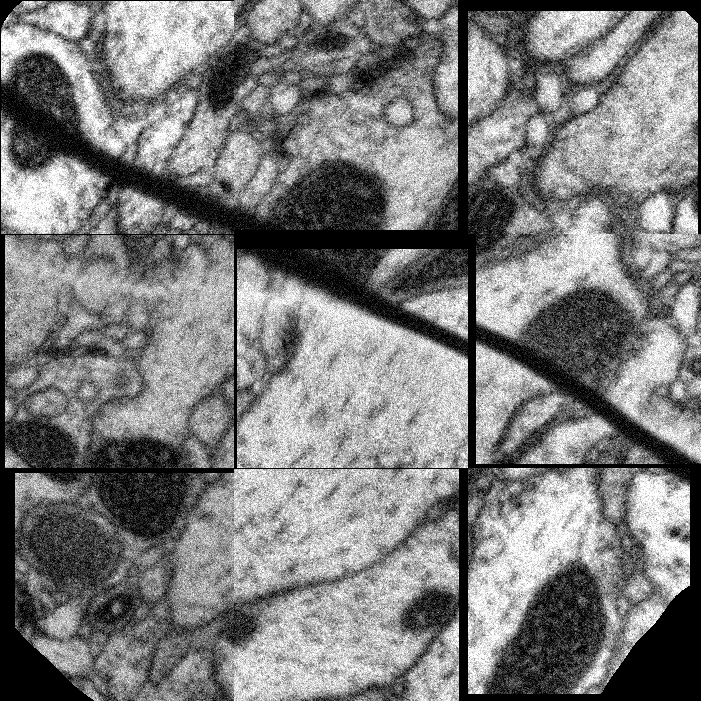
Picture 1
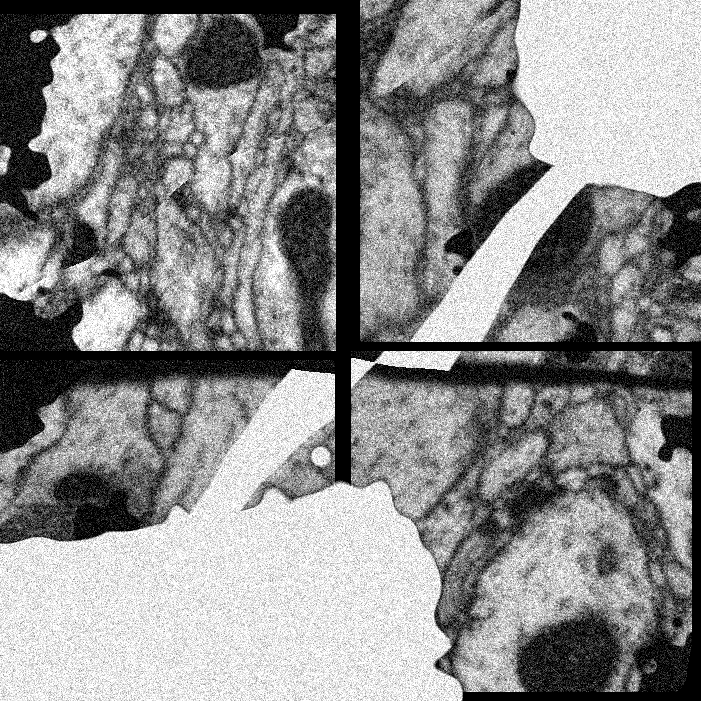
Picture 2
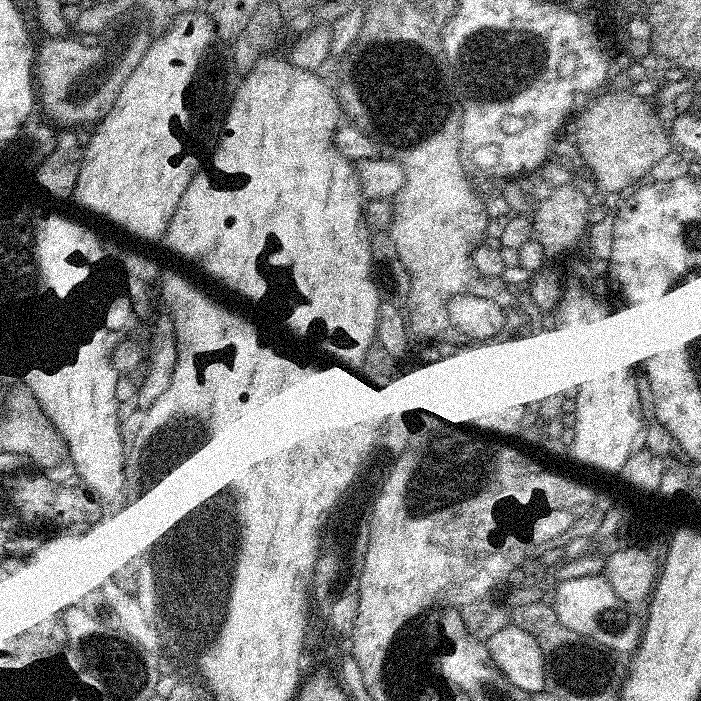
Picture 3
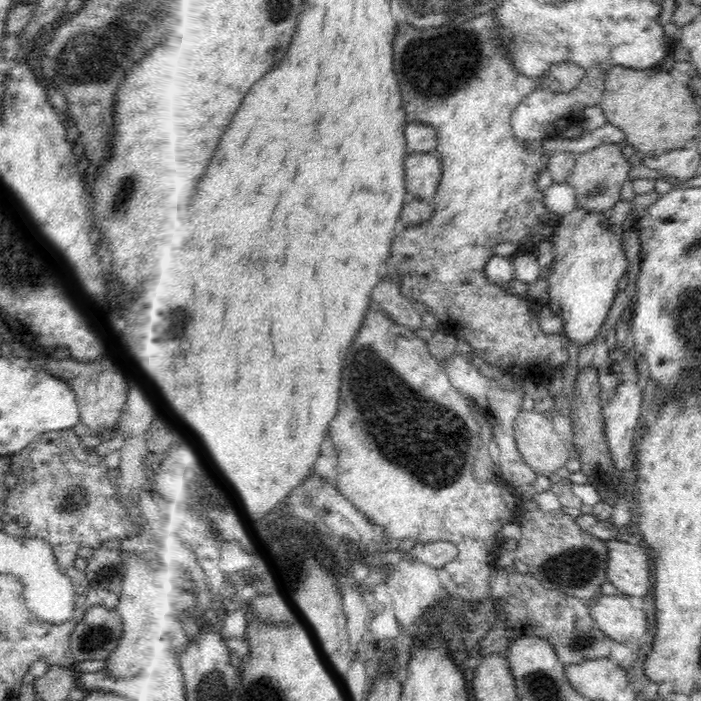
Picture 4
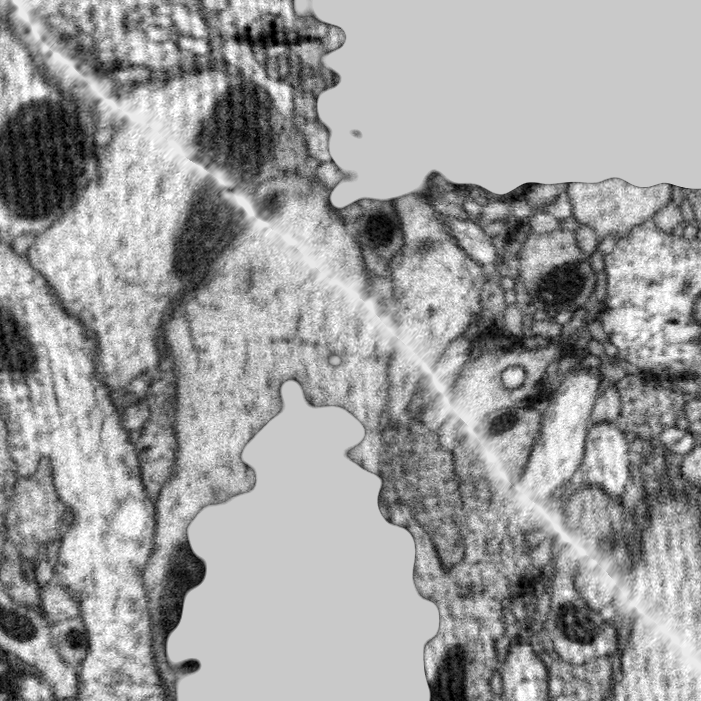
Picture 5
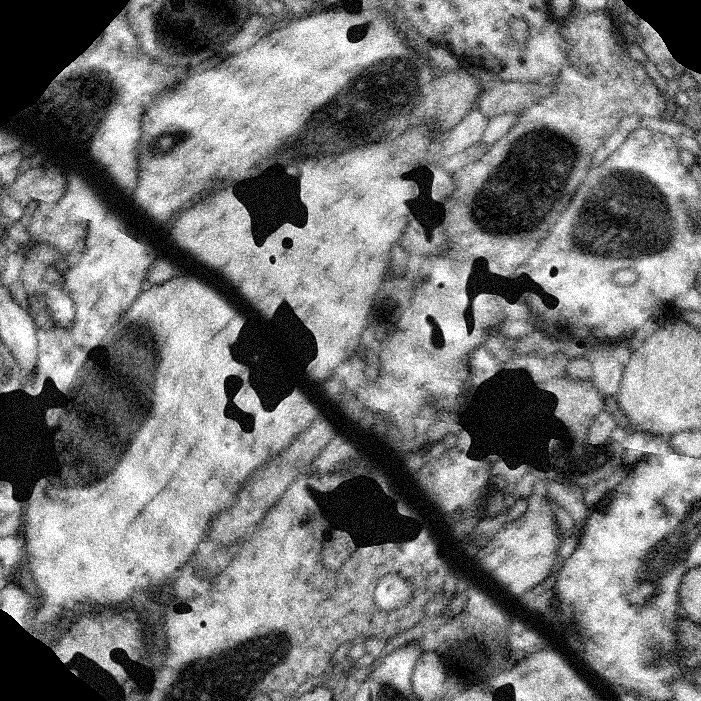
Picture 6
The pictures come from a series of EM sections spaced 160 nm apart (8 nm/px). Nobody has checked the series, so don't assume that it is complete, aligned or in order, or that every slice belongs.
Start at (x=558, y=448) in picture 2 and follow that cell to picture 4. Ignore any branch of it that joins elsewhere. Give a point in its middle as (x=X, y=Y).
(x=102, y=390)

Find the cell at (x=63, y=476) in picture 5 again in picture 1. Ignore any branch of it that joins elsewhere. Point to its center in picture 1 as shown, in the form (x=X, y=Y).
(x=534, y=629)

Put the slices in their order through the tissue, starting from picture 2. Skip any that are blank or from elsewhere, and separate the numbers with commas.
2, 4, 1, 3, 6, 5

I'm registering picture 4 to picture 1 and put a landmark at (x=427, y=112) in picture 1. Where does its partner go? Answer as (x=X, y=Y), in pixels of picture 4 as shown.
(x=435, y=566)

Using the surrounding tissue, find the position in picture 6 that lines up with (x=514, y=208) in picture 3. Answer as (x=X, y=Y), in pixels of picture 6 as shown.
(x=550, y=359)

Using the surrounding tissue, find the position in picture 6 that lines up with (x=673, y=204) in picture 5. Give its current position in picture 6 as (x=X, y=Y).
(x=683, y=449)

